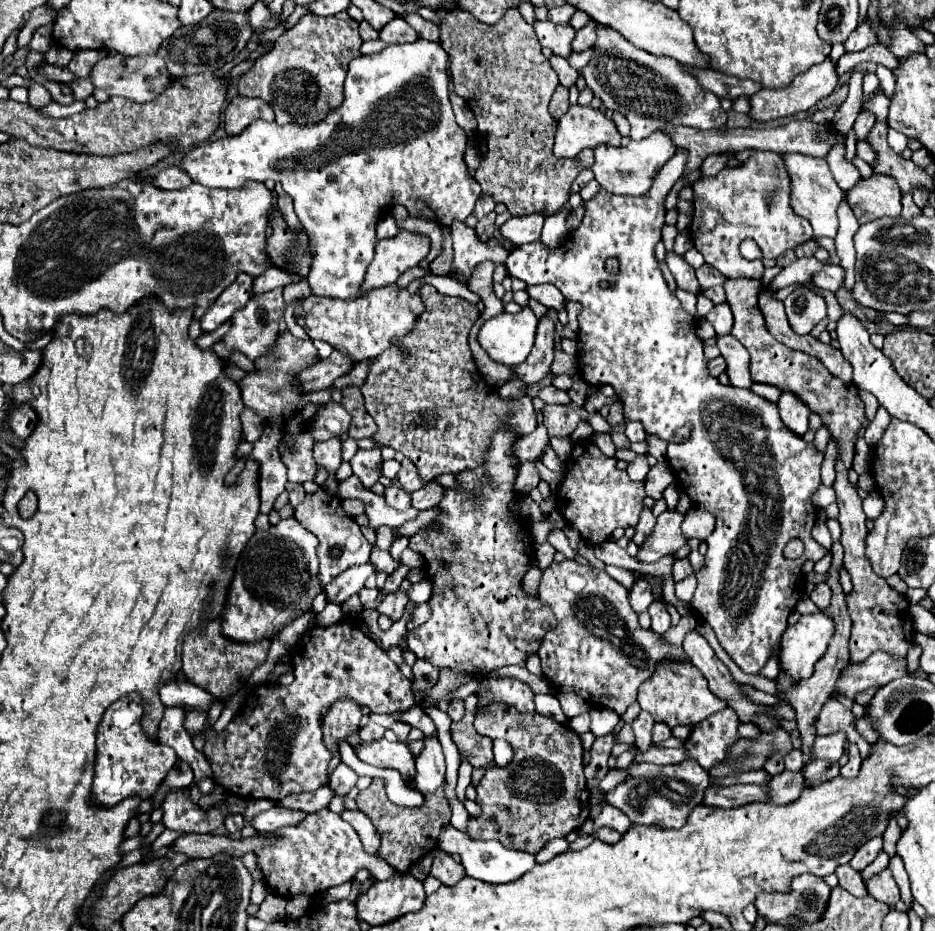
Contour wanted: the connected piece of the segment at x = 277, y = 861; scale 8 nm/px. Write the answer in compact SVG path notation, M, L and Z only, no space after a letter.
M322 809L318 813L308 815L304 821L300 821L300 825L290 825L288 829L276 829L272 833L266 833L268 837L276 837L274 845L266 845L264 849L256 849L256 857L258 857L258 867L262 869L264 875L264 883L270 887L272 893L280 895L280 897L294 897L294 895L318 895L324 893L330 887L342 885L346 881L352 881L354 875L358 873L358 869L362 867L370 867L370 873L376 875L376 879L392 879L394 877L394 869L390 865L386 865L380 857L376 855L368 855L356 835L356 831L344 821L340 819L340 815Z

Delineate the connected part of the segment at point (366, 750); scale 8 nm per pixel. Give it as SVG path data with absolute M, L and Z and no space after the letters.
M360 741L354 747L354 753L358 755L360 761L374 765L374 767L390 767L402 773L404 779L412 779L416 775L414 769L414 755L410 753L408 745L400 741Z

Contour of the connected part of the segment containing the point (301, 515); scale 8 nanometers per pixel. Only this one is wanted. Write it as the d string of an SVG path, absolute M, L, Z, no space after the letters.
M320 487L316 493L306 493L304 501L296 507L294 517L300 525L304 525L310 533L314 533L320 541L320 545L318 545L318 559L320 559L318 579L322 585L328 585L334 577L338 577L346 569L368 561L372 545L364 539L356 521L344 513L344 509L340 505L340 497L328 493L324 487Z

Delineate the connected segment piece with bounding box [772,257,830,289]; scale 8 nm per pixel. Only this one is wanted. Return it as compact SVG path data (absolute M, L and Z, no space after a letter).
M806 257L806 259L796 259L794 263L790 263L788 267L784 267L782 271L780 271L780 275L772 281L772 287L776 287L776 289L782 289L782 287L788 287L788 285L794 285L794 283L808 283L810 281L810 273L814 271L818 271L818 269L822 269L824 265L828 265L830 261L826 261L826 263L820 263L820 261L816 261L814 257Z

